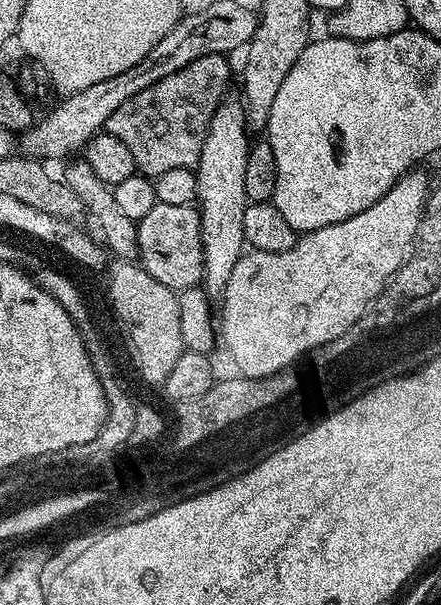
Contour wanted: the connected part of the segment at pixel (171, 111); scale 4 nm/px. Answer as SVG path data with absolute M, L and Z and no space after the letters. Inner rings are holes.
M221 54L201 56L201 60L185 64L185 68L158 80L113 112L106 133L117 136L133 152L138 173L154 176L172 168L195 170L198 167L207 129L227 90L227 77L231 74L227 62L230 61Z

